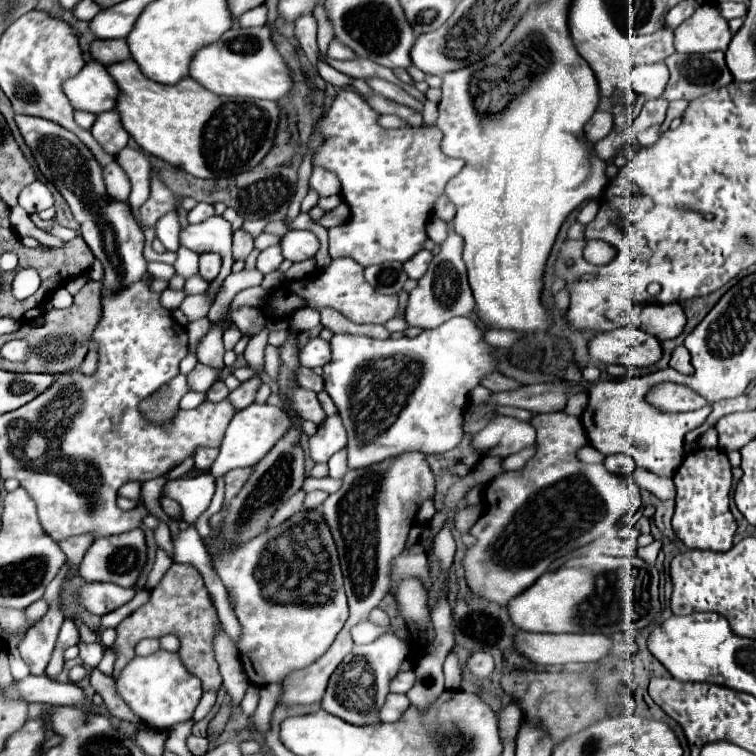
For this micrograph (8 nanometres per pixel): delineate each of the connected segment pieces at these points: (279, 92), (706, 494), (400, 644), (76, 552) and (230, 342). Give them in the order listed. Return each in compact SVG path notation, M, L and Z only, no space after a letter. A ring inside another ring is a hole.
M267 26L231 28L221 36L217 44L209 44L193 56L189 76L219 96L279 100L287 96L293 88L291 70L273 46Z
M699 448L687 454L675 472L675 534L687 548L727 552L733 547L737 523L729 512L731 504L731 464L719 448Z
M383 634L373 644L355 646L351 654L345 656L339 668L333 672L327 692L321 700L321 708L355 726L381 724L379 710L385 704L385 698L389 694L389 684L399 674L399 668L403 660L407 660L407 654L409 654L409 644L393 634Z
M77 536L77 538L69 538L69 540L61 542L61 548L67 554L67 564L69 564L67 576L71 576L71 574L77 572L85 550L91 546L91 540L93 540L91 536Z
M231 326L231 328L223 334L223 346L225 346L225 350L233 350L233 346L235 346L239 340L241 340L241 332L239 332L235 326Z

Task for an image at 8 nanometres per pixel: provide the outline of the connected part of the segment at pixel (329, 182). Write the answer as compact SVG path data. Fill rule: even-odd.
M313 168L313 174L309 178L309 188L315 190L319 196L333 196L339 194L339 180L335 174L323 168Z

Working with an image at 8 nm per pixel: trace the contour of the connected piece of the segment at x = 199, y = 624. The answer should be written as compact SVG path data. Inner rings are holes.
M171 564L163 580L153 588L151 598L145 606L135 610L129 618L125 618L117 626L117 640L113 644L113 650L117 654L115 660L115 672L113 678L121 674L121 670L133 660L133 648L149 636L165 636L175 634L181 640L179 656L183 658L183 664L187 670L201 678L203 690L219 690L221 676L217 668L217 660L213 654L213 636L215 636L215 624L217 614L211 604L211 596L203 584L203 578L197 568L191 564Z

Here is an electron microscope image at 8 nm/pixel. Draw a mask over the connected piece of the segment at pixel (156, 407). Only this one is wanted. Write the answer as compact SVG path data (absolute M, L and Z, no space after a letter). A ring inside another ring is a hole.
M183 374L175 376L171 382L167 382L163 388L159 388L157 394L149 396L139 404L139 412L151 422L151 424L165 424L171 420L171 416L179 408L179 400L183 394L189 392L187 388L187 378Z

